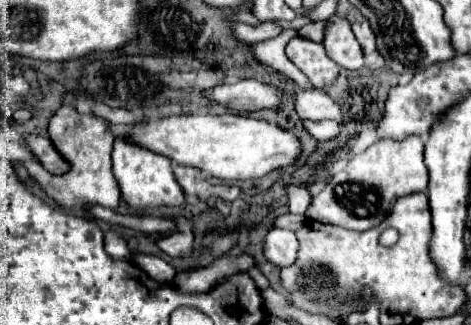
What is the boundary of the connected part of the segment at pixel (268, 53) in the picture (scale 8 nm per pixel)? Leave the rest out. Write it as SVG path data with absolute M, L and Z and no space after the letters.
M285 29L279 37L273 37L269 41L261 41L261 43L251 43L251 53L257 61L271 65L273 69L295 79L301 87L311 87L307 77L285 57L285 45L289 43L289 39L293 39L297 35L299 35L297 29Z

